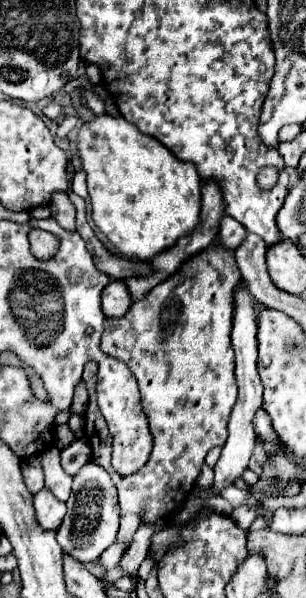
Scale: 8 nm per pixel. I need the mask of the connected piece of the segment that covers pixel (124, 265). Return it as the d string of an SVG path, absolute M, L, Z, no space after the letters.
M73 192L69 194L69 198L71 198L73 206L77 208L77 232L85 240L87 250L91 252L91 256L95 260L95 266L103 274L107 274L111 278L119 278L119 280L129 278L129 276L149 276L149 274L153 274L153 266L149 262L139 262L139 260L131 262L127 258L119 258L117 254L111 254L97 240L97 236L91 230L91 226L87 224L87 218L85 218L87 216L87 212L85 212L85 200L81 196L73 194Z

